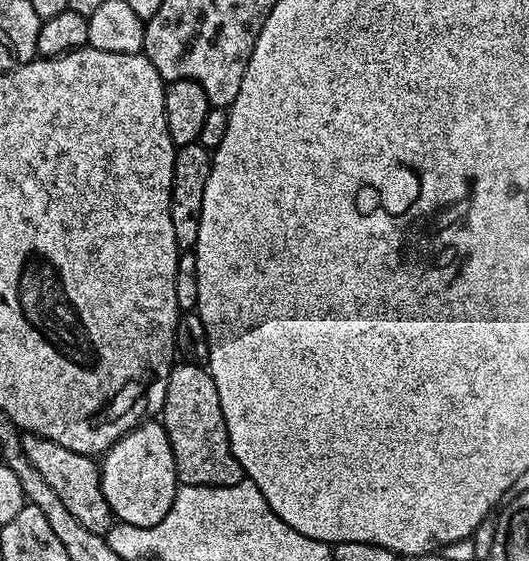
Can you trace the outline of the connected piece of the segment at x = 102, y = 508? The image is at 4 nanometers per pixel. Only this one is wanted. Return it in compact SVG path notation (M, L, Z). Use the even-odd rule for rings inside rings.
M25 433L22 434L21 441L27 460L39 471L40 476L55 491L60 501L63 501L63 505L75 517L79 525L85 526L91 533L104 536L115 520L113 510L107 505L107 497L103 495L101 488L101 469L98 460L91 455L63 449L63 445L42 435Z

